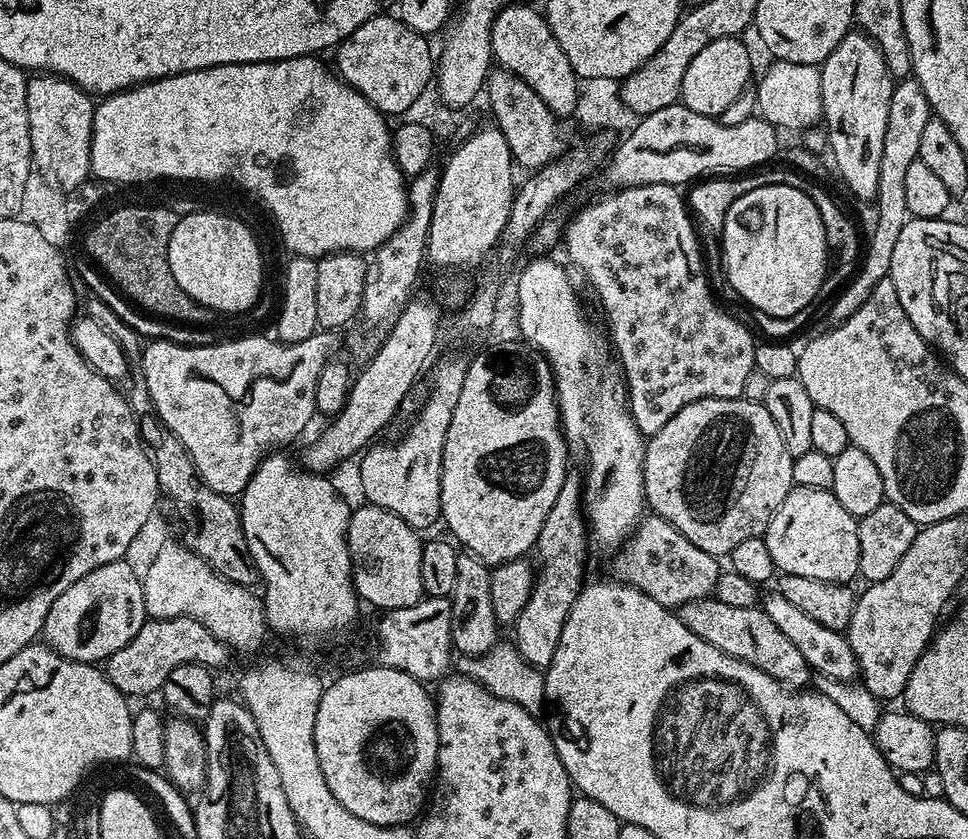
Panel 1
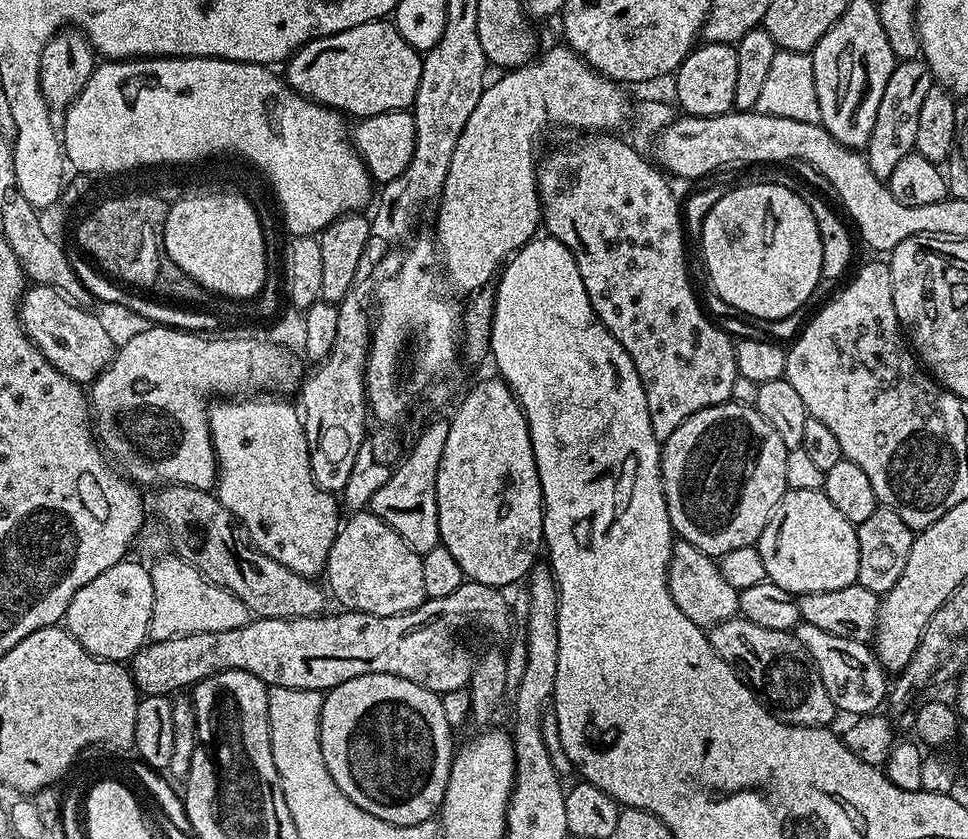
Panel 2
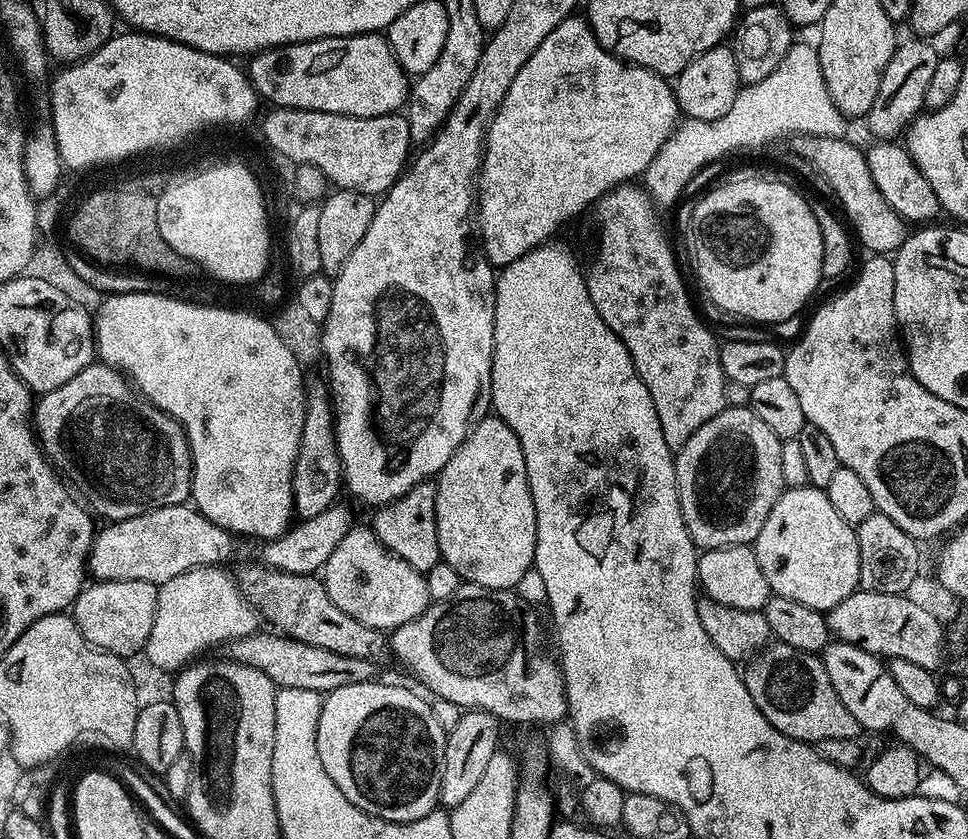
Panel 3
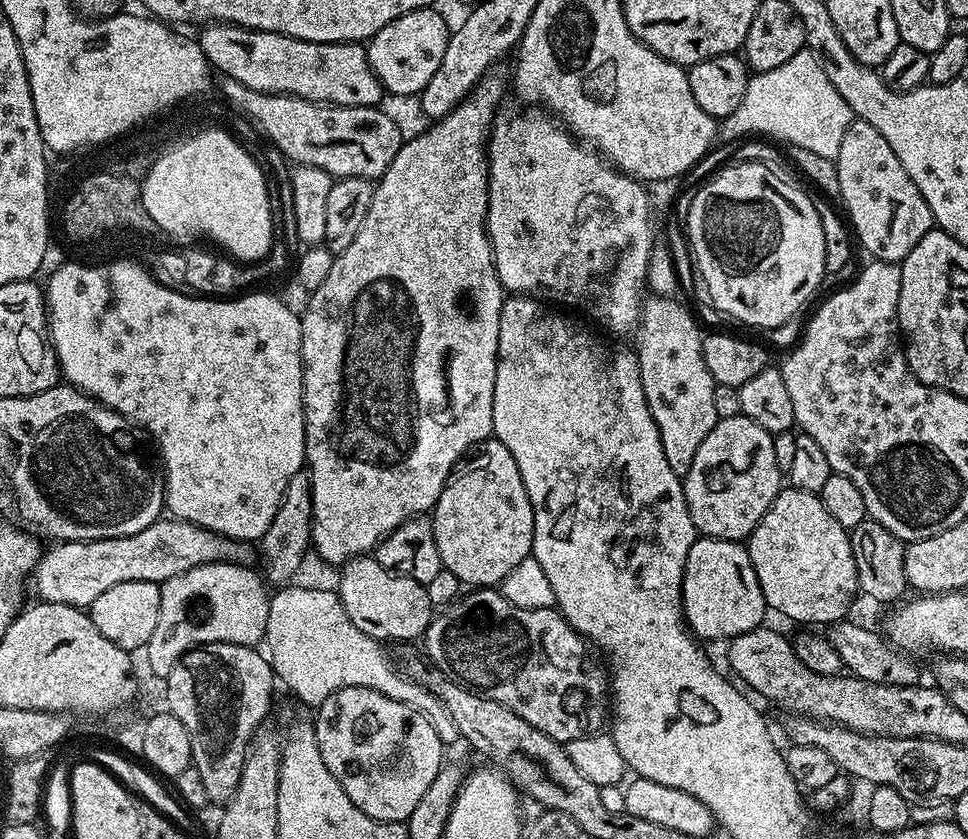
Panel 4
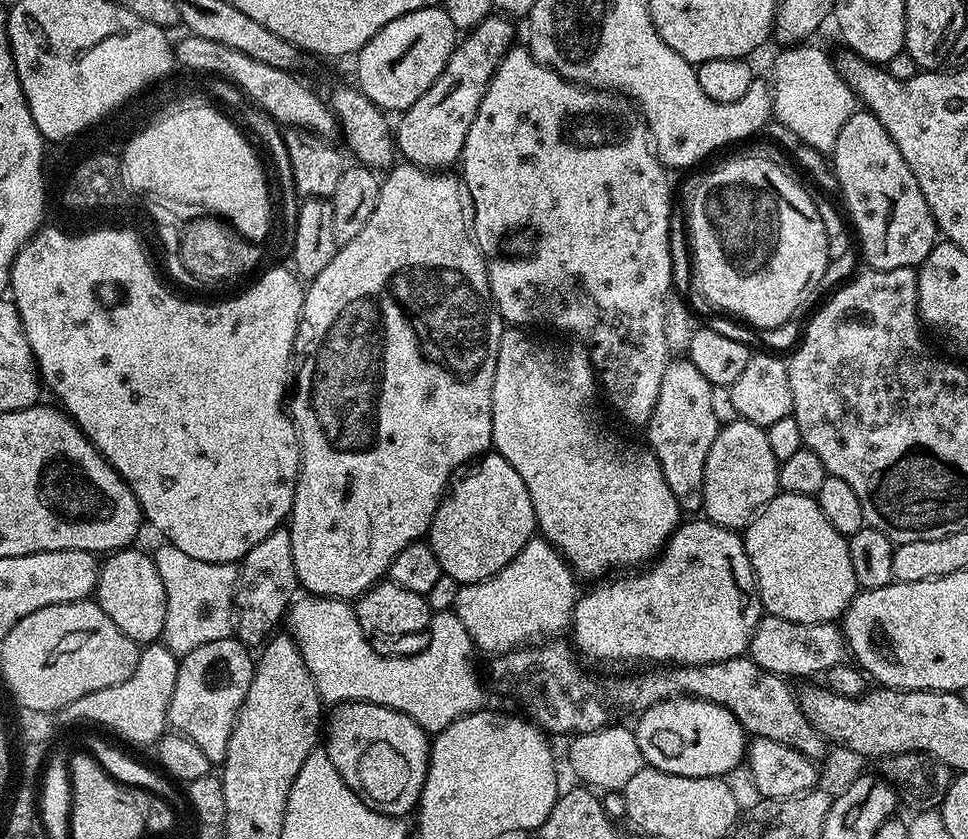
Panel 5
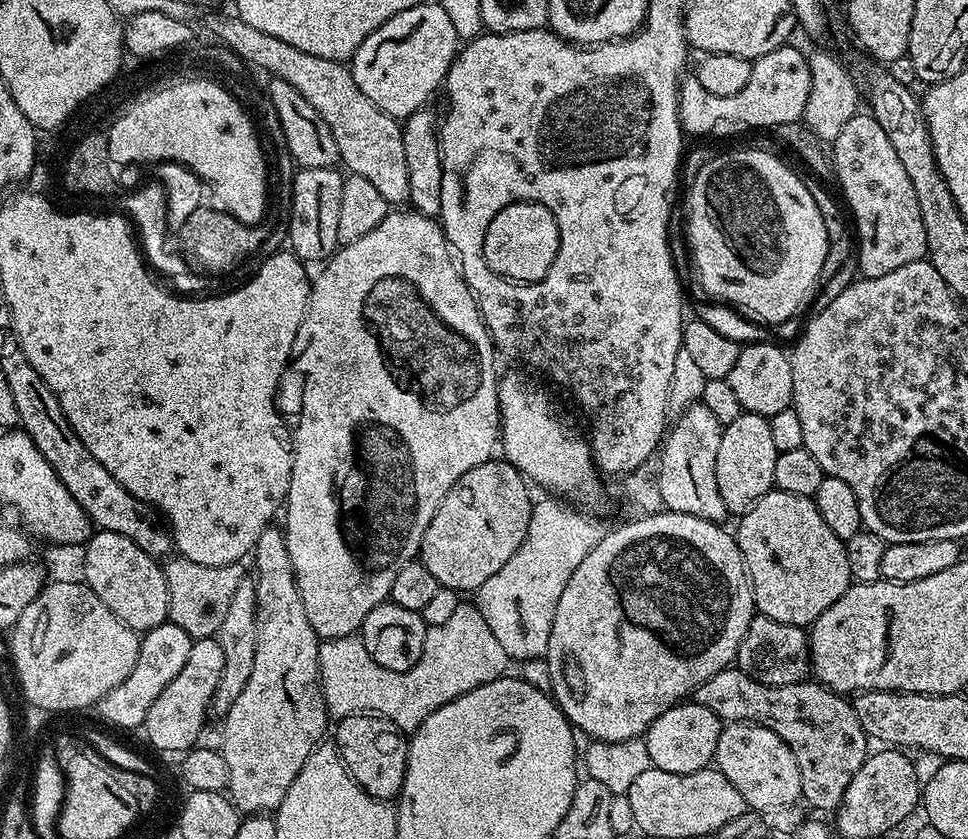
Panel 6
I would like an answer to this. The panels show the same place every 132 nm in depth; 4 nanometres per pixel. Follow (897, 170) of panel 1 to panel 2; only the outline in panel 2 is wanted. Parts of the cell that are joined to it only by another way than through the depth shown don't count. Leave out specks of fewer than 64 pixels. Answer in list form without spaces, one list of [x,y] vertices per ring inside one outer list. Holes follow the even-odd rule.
[[[923,58],[899,61],[890,74],[890,82],[886,82],[886,90],[882,90],[882,102],[878,105],[878,118],[874,118],[874,130],[870,130],[866,145],[868,165],[879,180],[887,182],[890,174],[894,174],[894,166],[898,166],[902,158],[914,151],[918,138],[918,114],[933,83],[932,68]]]

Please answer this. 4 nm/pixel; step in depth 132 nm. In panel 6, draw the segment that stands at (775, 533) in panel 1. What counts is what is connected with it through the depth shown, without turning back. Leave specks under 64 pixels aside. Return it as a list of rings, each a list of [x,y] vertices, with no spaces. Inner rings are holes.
[[[773,490],[756,501],[756,505],[743,513],[739,520],[740,529],[735,529],[734,535],[752,586],[752,603],[759,615],[774,618],[774,622],[810,626],[826,609],[834,606],[834,602],[838,602],[853,583],[850,566],[846,566],[844,541],[830,530],[830,526],[826,526],[813,497]]]

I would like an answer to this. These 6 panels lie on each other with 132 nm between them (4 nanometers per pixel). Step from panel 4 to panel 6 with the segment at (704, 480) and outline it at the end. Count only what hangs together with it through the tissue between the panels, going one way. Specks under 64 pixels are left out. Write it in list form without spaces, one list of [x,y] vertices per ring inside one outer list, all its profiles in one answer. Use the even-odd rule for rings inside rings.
[[[741,411],[734,422],[723,425],[718,442],[718,462],[716,473],[718,474],[718,494],[722,494],[722,502],[728,507],[729,513],[743,514],[756,505],[765,494],[774,488],[774,462],[776,461],[774,441],[770,434],[768,417],[759,416],[753,412]]]

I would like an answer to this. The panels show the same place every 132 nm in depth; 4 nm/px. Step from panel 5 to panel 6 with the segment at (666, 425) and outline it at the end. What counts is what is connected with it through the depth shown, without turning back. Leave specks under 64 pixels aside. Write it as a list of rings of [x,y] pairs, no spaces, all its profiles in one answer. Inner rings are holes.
[[[702,403],[691,404],[671,421],[658,449],[656,481],[660,491],[661,505],[669,512],[694,514],[694,518],[724,522],[730,516],[728,507],[718,494],[718,442],[722,425]]]

